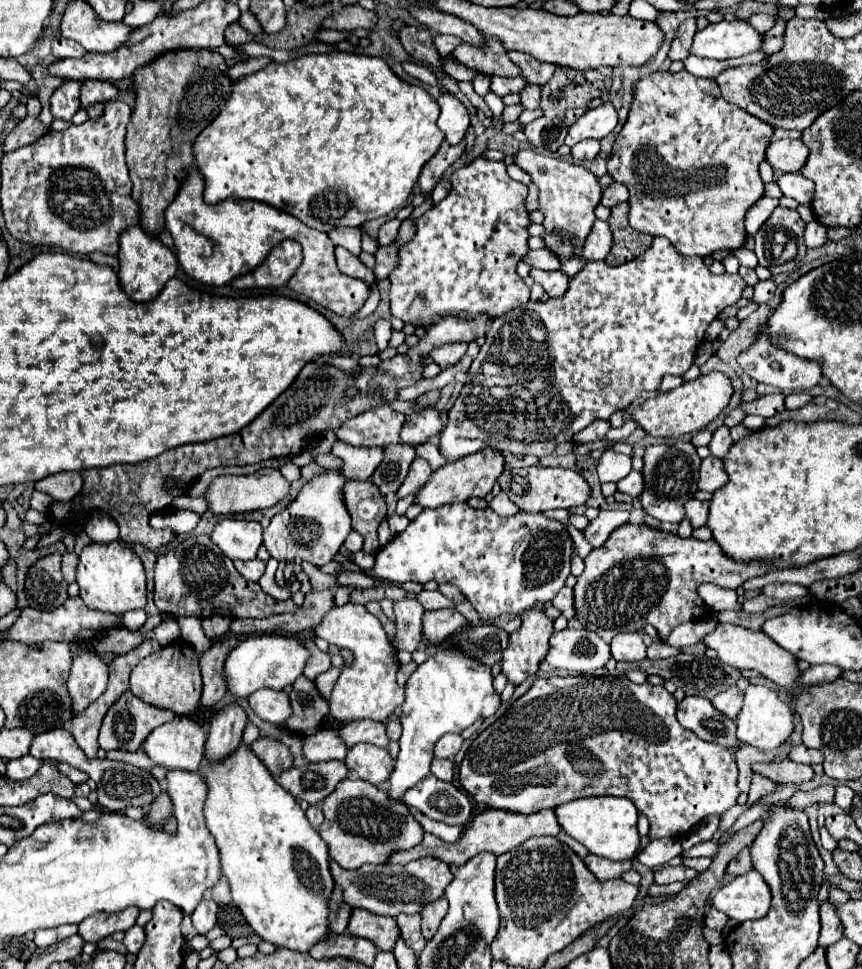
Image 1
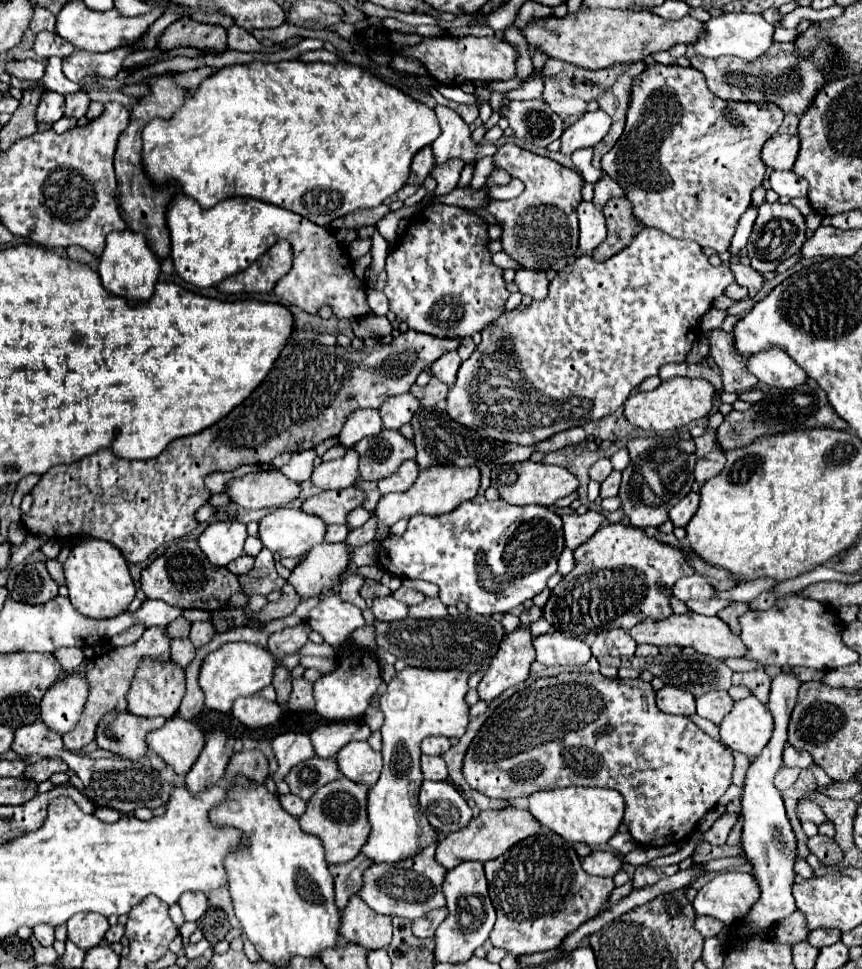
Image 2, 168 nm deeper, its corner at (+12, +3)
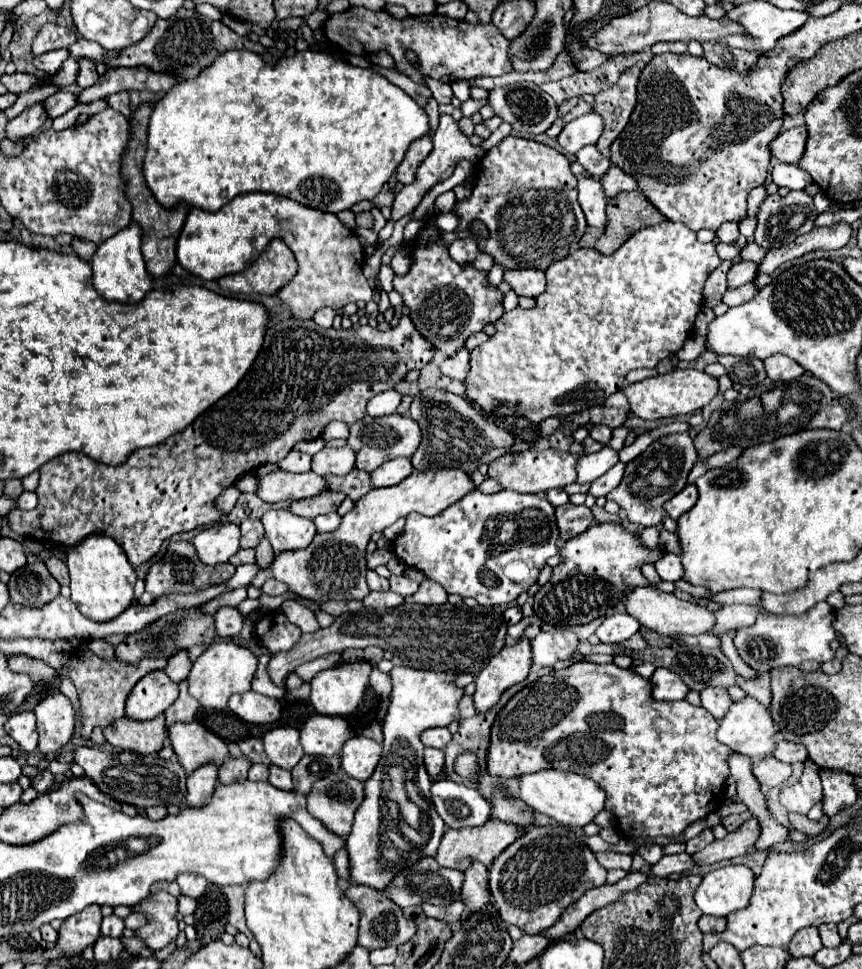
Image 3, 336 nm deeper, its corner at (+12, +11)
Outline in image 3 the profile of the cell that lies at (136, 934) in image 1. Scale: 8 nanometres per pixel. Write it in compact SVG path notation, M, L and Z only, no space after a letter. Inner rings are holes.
M111 914L111 916L107 916L107 918L103 918L103 924L101 924L101 934L103 936L113 936L113 938L119 938L121 936L121 932L123 932L123 920L119 918L119 916L115 916L115 914Z

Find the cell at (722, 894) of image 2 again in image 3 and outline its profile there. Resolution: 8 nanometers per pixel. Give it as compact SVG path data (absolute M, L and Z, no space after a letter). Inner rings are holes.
M729 864L703 876L695 892L695 902L703 914L727 916L749 904L755 874L745 864Z

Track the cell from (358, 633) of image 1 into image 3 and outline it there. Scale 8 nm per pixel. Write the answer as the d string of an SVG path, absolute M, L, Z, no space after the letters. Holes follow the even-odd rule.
M361 660L321 670L311 680L311 704L319 714L347 716L363 702L371 664Z

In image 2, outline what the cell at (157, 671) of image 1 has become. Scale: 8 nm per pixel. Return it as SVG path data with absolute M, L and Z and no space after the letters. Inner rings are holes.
M145 660L141 668L137 670L137 676L133 678L129 696L127 696L127 712L133 712L135 716L143 718L155 718L155 716L165 716L171 718L185 694L185 674L181 668L177 668L173 662L153 662Z

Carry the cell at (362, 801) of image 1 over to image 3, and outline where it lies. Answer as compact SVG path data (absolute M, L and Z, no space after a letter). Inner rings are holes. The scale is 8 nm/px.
M337 772L337 776L327 776L317 780L317 784L313 784L311 792L307 794L307 812L317 820L321 820L325 828L329 828L331 832L337 832L337 836L347 838L353 826L353 814L361 806L363 798L365 798L363 782L347 776L345 772Z

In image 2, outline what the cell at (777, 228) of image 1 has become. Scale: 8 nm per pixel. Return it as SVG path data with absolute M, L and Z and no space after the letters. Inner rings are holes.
M765 202L759 206L759 214L747 244L747 256L751 258L751 266L757 272L771 272L775 270L783 260L791 258L795 252L799 252L801 244L805 242L805 216L793 206L793 204L779 204L779 202Z

